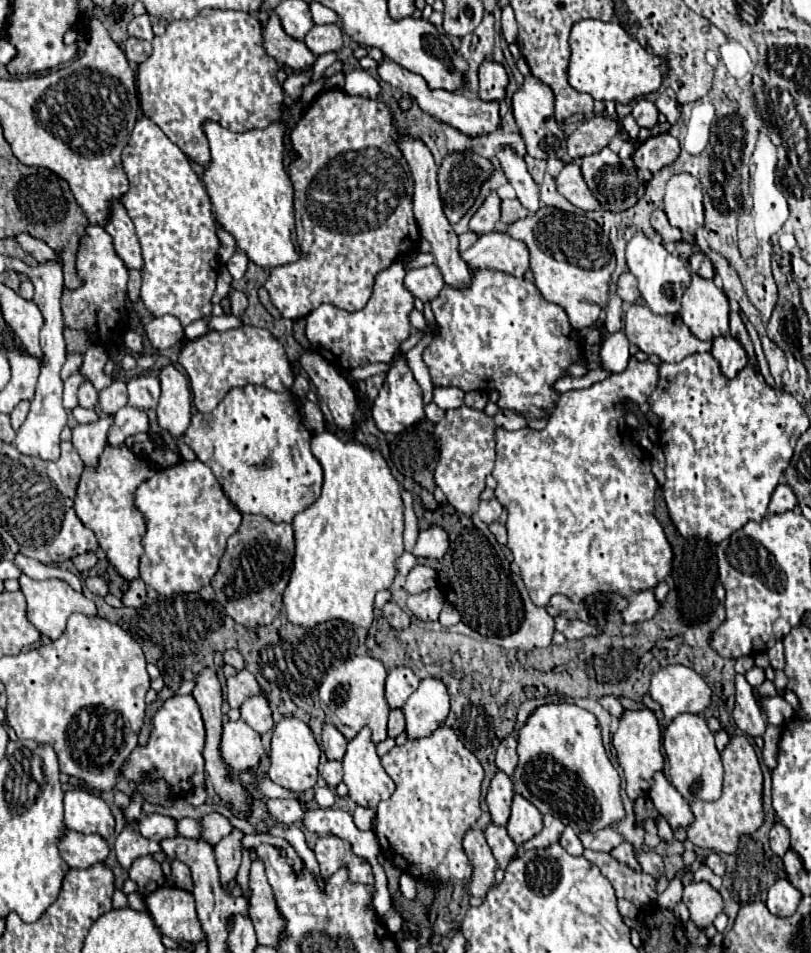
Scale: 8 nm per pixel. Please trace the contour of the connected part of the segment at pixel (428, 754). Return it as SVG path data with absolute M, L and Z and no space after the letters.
M449 727L437 729L431 737L425 737L421 741L407 741L401 747L393 747L389 753L381 757L381 763L387 771L387 775L395 781L395 793L377 805L377 817L375 817L375 835L379 839L379 845L385 853L389 853L395 861L395 853L403 857L401 869L415 875L417 879L427 881L469 881L471 877L471 865L465 857L465 851L461 849L461 839L467 833L467 829L479 819L481 807L481 781L483 781L483 769L477 761L477 757L465 749L465 745L459 741L457 733Z

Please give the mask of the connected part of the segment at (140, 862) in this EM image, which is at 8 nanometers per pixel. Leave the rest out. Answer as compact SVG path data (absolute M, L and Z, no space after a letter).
M151 855L135 859L133 865L131 865L131 869L129 869L129 877L133 881L137 881L141 895L151 893L153 889L157 889L157 887L161 887L165 883L161 865Z

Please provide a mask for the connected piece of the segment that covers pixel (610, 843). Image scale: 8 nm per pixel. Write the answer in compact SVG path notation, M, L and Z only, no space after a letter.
M605 827L605 829L599 829L595 833L589 833L589 831L581 831L579 833L579 839L581 839L581 845L585 849L593 849L593 851L605 851L609 853L613 847L617 847L623 839L621 835L611 829L611 827Z

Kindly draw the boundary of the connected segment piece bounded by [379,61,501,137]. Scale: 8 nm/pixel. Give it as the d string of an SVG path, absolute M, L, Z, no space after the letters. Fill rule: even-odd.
M383 61L379 63L379 77L395 87L399 87L405 95L409 95L411 99L417 101L417 105L429 113L431 117L459 129L461 133L469 135L469 137L475 137L475 135L483 135L483 133L491 133L495 131L499 125L501 125L501 119L499 119L499 103L497 101L481 101L481 99L469 99L461 93L451 93L451 91L445 91L445 89L431 89L427 85L427 81L421 77L421 75L415 75L415 73L409 73L407 69L403 69L401 65L393 63L393 61Z

